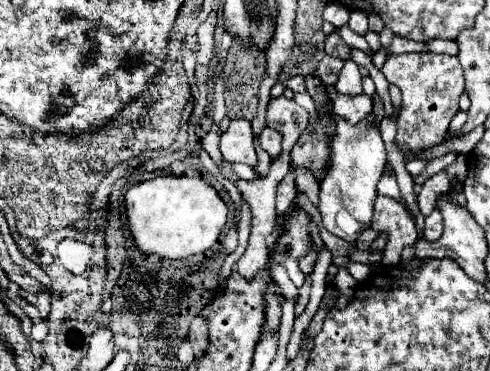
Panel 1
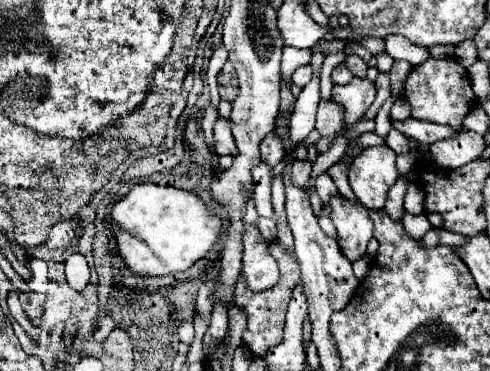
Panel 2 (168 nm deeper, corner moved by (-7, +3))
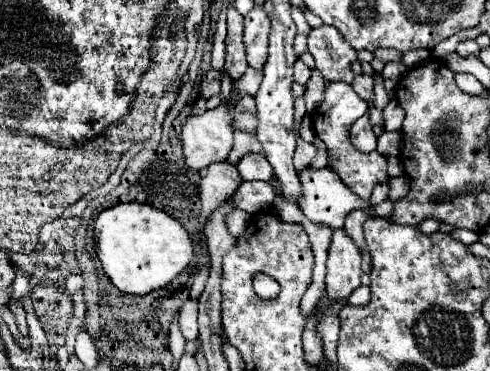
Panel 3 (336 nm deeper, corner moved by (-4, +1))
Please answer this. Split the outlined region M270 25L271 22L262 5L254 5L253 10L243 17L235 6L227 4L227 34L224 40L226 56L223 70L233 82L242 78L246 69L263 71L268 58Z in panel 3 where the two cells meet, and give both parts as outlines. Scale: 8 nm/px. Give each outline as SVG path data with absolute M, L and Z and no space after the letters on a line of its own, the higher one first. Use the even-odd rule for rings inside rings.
M227 4L227 34L225 44L224 68L233 82L244 76L249 69L243 43L244 17L235 6Z
M254 5L244 17L243 43L249 69L263 71L268 58L270 25L262 5Z

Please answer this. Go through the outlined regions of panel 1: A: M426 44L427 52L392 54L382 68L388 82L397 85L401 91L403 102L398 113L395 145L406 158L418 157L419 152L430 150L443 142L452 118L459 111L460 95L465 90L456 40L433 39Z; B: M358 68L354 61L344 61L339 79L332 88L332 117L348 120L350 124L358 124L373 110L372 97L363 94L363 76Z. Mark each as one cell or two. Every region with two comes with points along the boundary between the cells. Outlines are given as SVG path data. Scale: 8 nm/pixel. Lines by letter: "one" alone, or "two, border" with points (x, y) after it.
A: two, border (427, 52), (447, 53), (456, 56)
B: two, border (332, 91), (351, 95), (362, 94)

